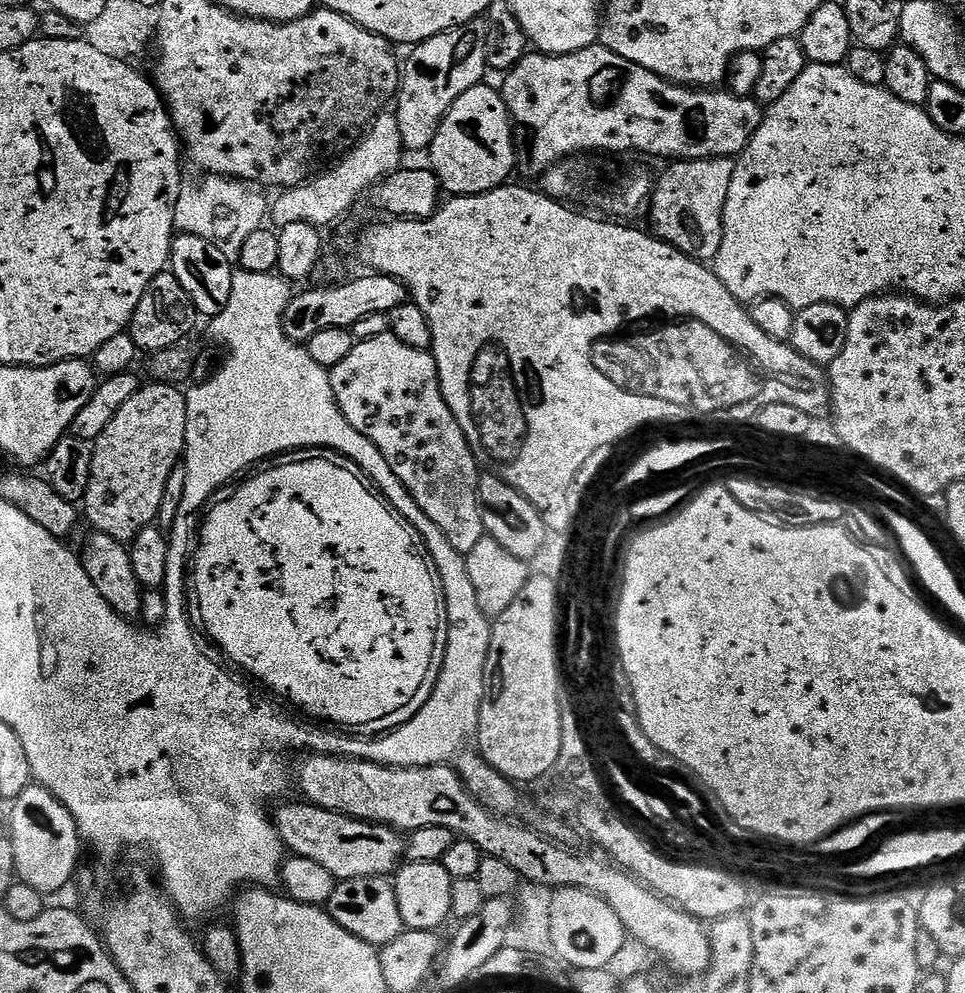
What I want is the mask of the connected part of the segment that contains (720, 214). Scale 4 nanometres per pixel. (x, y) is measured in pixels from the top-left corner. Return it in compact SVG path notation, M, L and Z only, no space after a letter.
M711 156L701 160L677 160L669 163L669 165L669 168L661 174L660 181L654 184L650 192L653 228L651 228L651 231L659 239L674 245L679 252L686 253L691 260L715 261L718 246L722 246L726 194L730 190L730 178L734 178L736 160L730 156Z

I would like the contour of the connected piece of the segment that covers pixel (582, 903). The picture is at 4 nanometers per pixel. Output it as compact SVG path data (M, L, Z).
M557 888L552 893L548 934L561 961L575 968L608 968L618 950L622 949L626 933L618 914L610 910L601 896L581 888Z

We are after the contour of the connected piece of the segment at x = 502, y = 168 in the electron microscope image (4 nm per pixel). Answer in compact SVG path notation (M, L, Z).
M481 82L450 106L430 149L430 167L449 197L477 196L509 183L516 167L516 138L503 95Z

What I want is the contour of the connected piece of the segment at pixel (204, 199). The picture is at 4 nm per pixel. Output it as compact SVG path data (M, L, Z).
M185 173L180 183L179 198L175 204L174 230L206 238L228 257L238 258L243 243L267 221L270 200L264 194L265 187L249 180L234 179L232 176L193 173Z

